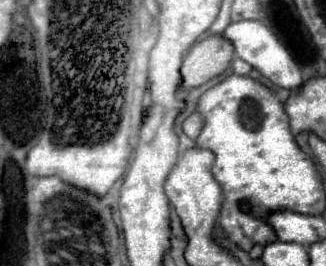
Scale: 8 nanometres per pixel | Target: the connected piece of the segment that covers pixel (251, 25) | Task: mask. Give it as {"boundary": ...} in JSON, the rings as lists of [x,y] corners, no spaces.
{"boundary":[[[238,21],[238,23],[230,23],[224,33],[226,39],[230,39],[234,43],[236,55],[240,59],[244,59],[246,63],[250,63],[254,69],[258,69],[266,79],[270,79],[274,85],[282,87],[282,89],[300,89],[300,85],[304,85],[300,69],[296,65],[296,61],[292,59],[292,55],[288,53],[288,49],[280,43],[280,39],[260,21]]]}

